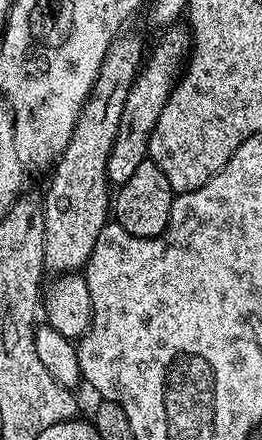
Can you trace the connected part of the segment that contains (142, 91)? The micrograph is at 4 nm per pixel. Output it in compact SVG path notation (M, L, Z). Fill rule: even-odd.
M176 24L166 27L162 34L163 36L152 52L150 49L141 71L129 88L129 96L125 96L121 124L117 124L117 138L113 140L113 152L109 152L109 164L107 165L107 181L115 188L123 186L125 180L133 176L137 164L148 161L147 149L151 133L157 124L157 116L161 116L161 108L165 108L191 48L191 35L186 25Z

